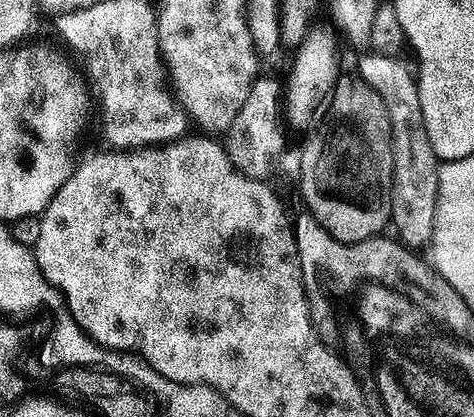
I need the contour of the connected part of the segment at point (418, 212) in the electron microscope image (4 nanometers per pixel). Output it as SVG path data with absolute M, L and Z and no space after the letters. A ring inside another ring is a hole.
M365 54L359 58L359 72L357 71L358 79L361 79L369 85L370 88L381 98L381 102L385 102L385 110L389 114L389 130L391 131L391 145L393 146L393 178L391 179L391 218L390 223L395 224L395 228L398 239L402 243L406 244L408 248L412 250L419 250L423 247L430 245L431 235L433 234L433 222L435 221L435 207L437 206L437 186L439 185L439 165L440 160L435 157L435 151L433 146L429 146L429 138L427 137L427 131L425 130L425 118L421 114L421 98L419 97L419 85L417 83L417 76L414 71L411 72L402 63L402 59L393 56L377 56L374 54Z

